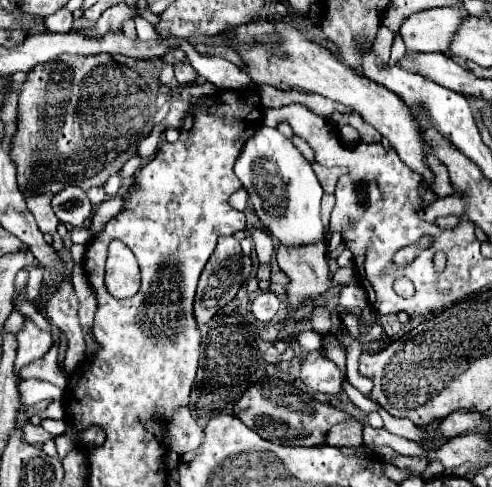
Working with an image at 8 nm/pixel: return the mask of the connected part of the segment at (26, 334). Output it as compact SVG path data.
M24 316L24 326L18 332L18 356L16 356L16 374L22 366L32 360L42 358L52 346L52 336L40 330L30 316Z

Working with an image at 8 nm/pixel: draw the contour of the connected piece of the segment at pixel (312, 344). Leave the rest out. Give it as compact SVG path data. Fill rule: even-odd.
M312 330L299 333L297 340L303 351L312 352L322 348L322 336Z

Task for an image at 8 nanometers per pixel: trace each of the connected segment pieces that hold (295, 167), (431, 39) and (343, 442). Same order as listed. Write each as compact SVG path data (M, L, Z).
M260 126L254 138L242 146L242 154L234 164L234 174L248 190L254 212L262 220L264 228L286 244L310 244L322 238L324 224L320 222L320 198L322 186L302 152L290 138L278 132L278 128Z
M430 8L412 14L400 26L408 52L448 52L458 22L468 18L466 8Z
M350 418L348 422L336 424L328 434L330 446L360 446L362 444L362 422Z

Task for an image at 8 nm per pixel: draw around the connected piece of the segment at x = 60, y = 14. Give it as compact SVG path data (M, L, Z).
M66 8L56 10L50 18L44 20L50 32L70 32L72 30L72 14Z

